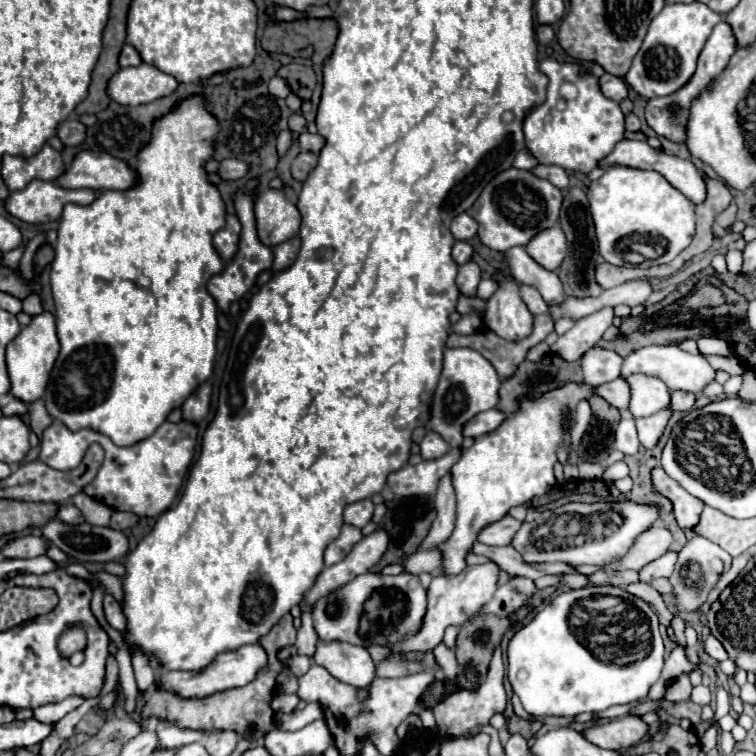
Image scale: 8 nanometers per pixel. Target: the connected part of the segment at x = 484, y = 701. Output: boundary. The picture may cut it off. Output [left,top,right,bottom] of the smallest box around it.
[432,649,508,739]

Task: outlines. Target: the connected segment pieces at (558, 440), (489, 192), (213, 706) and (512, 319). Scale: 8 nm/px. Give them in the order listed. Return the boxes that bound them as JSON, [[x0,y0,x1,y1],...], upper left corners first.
[[438,383,594,575],[468,167,562,249],[142,615,296,745],[484,277,534,341]]

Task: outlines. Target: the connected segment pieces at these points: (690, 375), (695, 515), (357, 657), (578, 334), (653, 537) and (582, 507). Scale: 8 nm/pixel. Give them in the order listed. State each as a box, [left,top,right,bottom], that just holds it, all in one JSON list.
[[620,345,714,395],[652,467,704,533],[314,643,376,687],[554,307,612,361],[614,527,672,571],[564,503,598,515]]

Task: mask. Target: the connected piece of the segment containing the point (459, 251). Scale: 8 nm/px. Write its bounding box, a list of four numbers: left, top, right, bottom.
[452,241,474,265]

